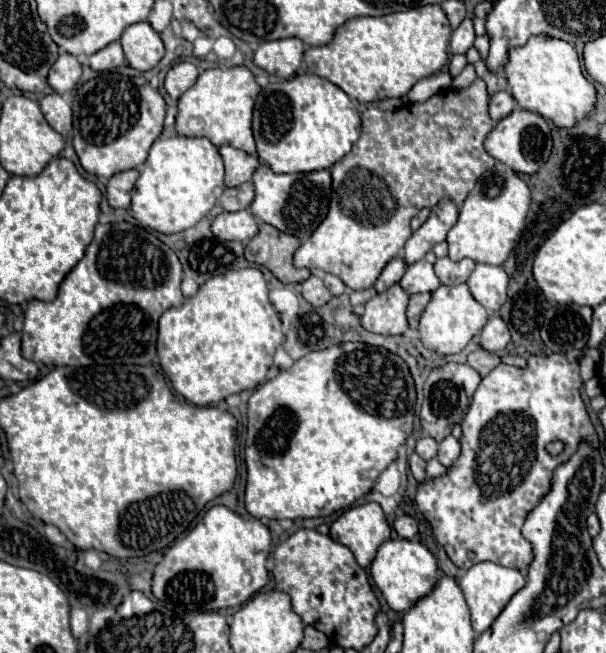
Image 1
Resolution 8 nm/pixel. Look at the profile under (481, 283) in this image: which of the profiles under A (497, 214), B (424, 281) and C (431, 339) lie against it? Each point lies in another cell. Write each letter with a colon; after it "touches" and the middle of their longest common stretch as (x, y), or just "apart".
A: touches (488, 263)
B: apart
C: touches (476, 299)

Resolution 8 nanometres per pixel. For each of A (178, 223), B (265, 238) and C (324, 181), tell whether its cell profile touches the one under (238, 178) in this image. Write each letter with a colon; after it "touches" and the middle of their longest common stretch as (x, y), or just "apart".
A: touches (223, 166)
B: apart
C: touches (255, 171)

